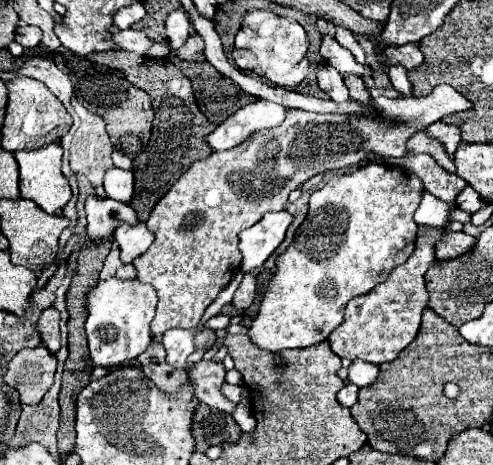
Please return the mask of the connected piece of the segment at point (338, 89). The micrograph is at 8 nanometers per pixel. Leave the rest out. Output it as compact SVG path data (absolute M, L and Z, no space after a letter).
M322 66L322 68L318 70L318 86L320 86L320 90L324 90L334 102L346 102L346 100L350 100L348 88L346 88L346 84L344 84L344 80L342 80L342 74L340 74L336 68L332 68L332 66Z

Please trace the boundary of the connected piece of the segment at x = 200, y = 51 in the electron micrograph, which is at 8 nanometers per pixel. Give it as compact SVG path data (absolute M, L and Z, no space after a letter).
M194 32L194 34L190 34L190 38L186 40L184 46L180 46L180 48L176 48L176 50L170 48L168 56L170 56L170 54L176 54L180 60L204 62L204 60L206 60L206 56L204 56L204 40L200 38L198 32Z

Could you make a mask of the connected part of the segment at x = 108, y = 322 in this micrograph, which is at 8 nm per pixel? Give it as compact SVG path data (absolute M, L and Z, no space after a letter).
M108 276L106 280L98 280L98 284L88 290L86 296L88 316L84 322L90 360L94 362L94 366L112 368L120 366L126 360L138 358L152 340L150 322L154 318L156 304L158 304L156 290L150 284L142 284L138 278L120 280L116 276Z

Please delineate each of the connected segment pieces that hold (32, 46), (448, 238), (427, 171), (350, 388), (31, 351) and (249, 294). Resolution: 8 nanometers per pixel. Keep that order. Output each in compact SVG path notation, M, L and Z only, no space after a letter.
M18 26L16 32L14 32L14 40L18 44L22 44L26 50L36 50L40 46L40 40L42 40L42 32L40 28L36 26Z
M446 228L442 240L436 242L436 258L452 260L452 258L464 254L466 250L470 250L474 246L474 242L476 242L474 236L468 236L464 232L452 232L450 228Z
M406 154L400 160L392 160L392 164L408 166L412 172L416 172L416 176L422 178L426 192L450 204L454 204L456 196L466 186L466 182L458 174L450 174L440 168L440 164L428 154Z
M346 382L346 384L344 384L344 388L336 394L336 400L338 400L342 406L346 406L346 408L354 406L354 404L356 404L356 400L358 400L358 386L356 386L356 384Z
M44 346L20 350L8 364L4 382L18 390L22 404L38 404L54 382L56 358Z
M246 272L238 290L236 290L236 294L234 294L234 298L232 298L232 304L238 310L248 310L254 302L254 290L256 290L256 278L250 272Z

